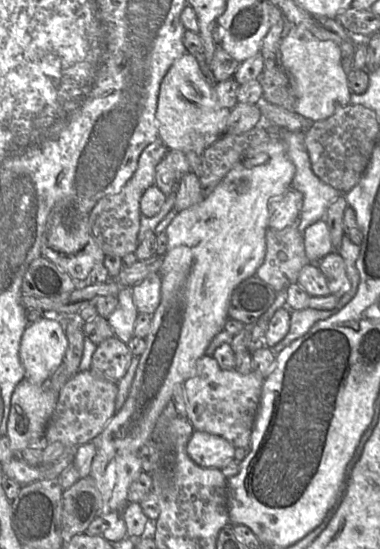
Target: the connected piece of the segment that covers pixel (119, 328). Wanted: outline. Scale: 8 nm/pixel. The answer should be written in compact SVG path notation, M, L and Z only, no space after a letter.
M129 287L122 288L116 297L118 305L107 320L115 337L128 343L133 338L134 325L139 312L133 302Z

